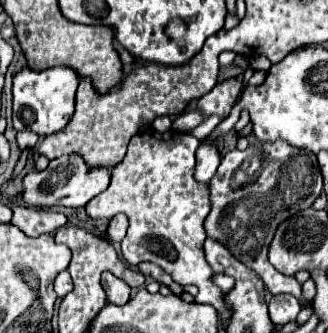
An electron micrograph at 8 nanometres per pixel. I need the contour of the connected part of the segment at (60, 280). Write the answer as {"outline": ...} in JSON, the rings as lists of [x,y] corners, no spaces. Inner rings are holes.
{"outline":[[[66,270],[58,274],[58,278],[56,278],[56,282],[54,282],[54,290],[56,290],[56,294],[58,294],[60,298],[64,298],[68,292],[74,290],[74,286],[72,286],[72,278],[70,278],[70,274],[68,274]]]}

